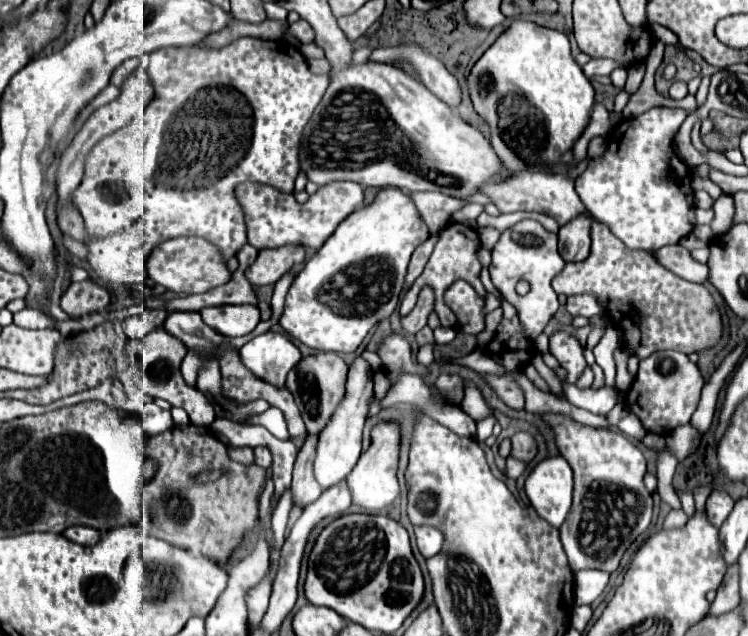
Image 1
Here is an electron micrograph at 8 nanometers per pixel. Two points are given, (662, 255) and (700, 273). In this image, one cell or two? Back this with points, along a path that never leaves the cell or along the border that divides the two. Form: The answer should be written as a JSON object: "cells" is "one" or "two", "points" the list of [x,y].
{"cells":"one","points":[[687,266]]}

